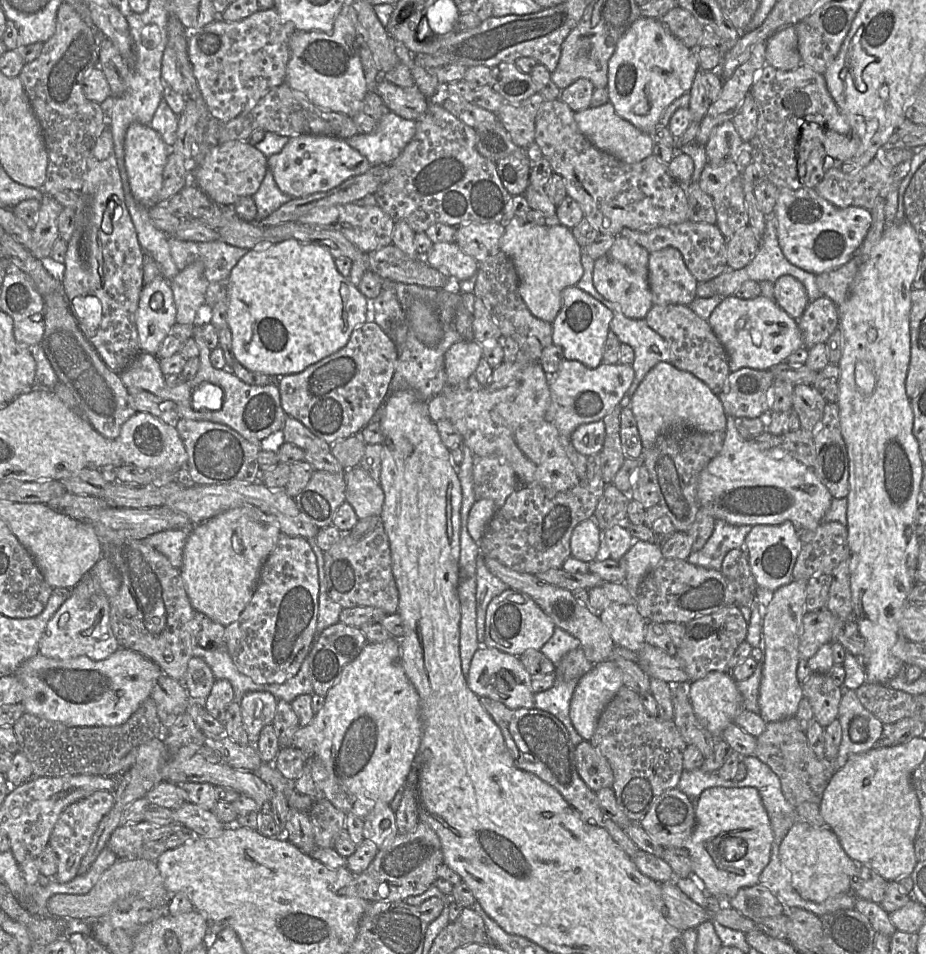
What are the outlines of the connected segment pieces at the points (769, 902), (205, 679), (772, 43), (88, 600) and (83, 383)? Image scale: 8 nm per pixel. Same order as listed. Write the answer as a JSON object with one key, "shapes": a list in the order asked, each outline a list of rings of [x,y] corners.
{"shapes":[[[[762,884],[741,888],[731,898],[731,906],[743,916],[753,920],[774,917],[785,912],[785,906]]],[[[192,656],[189,659],[183,678],[189,701],[203,702],[204,707],[204,701],[209,696],[215,680],[210,667],[202,658]]],[[[795,26],[780,29],[767,40],[766,64],[782,71],[796,70],[802,65]]],[[[85,575],[74,588],[71,588],[69,598],[47,623],[40,640],[39,654],[60,660],[87,656],[91,660],[100,661],[108,658],[119,648],[121,647],[110,625],[109,599],[97,579]]],[[[64,286],[44,296],[45,331],[42,346],[59,381],[74,395],[84,417],[99,433],[109,439],[119,436],[122,425],[137,411],[133,399],[120,378],[103,362],[95,347],[85,337],[71,311]]]]}

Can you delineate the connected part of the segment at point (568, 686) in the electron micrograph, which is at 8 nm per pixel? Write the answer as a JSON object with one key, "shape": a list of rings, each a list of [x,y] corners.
{"shape":[[[556,679],[554,685],[540,693],[535,693],[535,708],[550,712],[567,728],[573,744],[576,746],[584,739],[578,734],[570,718],[570,705],[574,690],[580,679],[563,681]]]}

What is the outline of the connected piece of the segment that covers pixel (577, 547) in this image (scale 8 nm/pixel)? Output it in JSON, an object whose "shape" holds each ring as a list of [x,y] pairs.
{"shape":[[[593,518],[579,523],[570,539],[571,556],[583,562],[596,560],[600,547],[600,528]]]}

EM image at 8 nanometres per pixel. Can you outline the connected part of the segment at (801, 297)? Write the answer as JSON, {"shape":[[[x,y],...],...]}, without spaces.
{"shape":[[[783,275],[774,282],[774,301],[795,320],[802,316],[809,304],[804,285],[789,275]]]}

